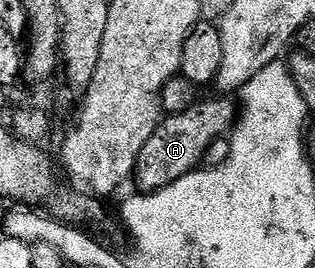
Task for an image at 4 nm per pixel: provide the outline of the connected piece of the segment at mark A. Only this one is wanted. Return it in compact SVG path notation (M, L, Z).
M217 97L221 99L205 99L195 101L191 106L166 114L161 124L151 133L147 145L143 145L143 153L139 153L135 183L142 192L158 191L175 181L179 177L190 175L192 171L202 166L207 149L215 141L226 138L232 132L238 118L239 107L232 98Z

